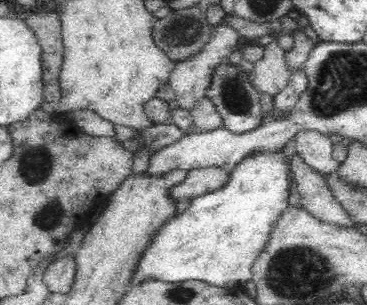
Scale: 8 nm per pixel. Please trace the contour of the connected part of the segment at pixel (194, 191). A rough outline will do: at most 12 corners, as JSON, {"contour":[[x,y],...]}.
{"contour":[[234,167],[194,168],[173,188],[177,201],[191,201],[229,182]]}

